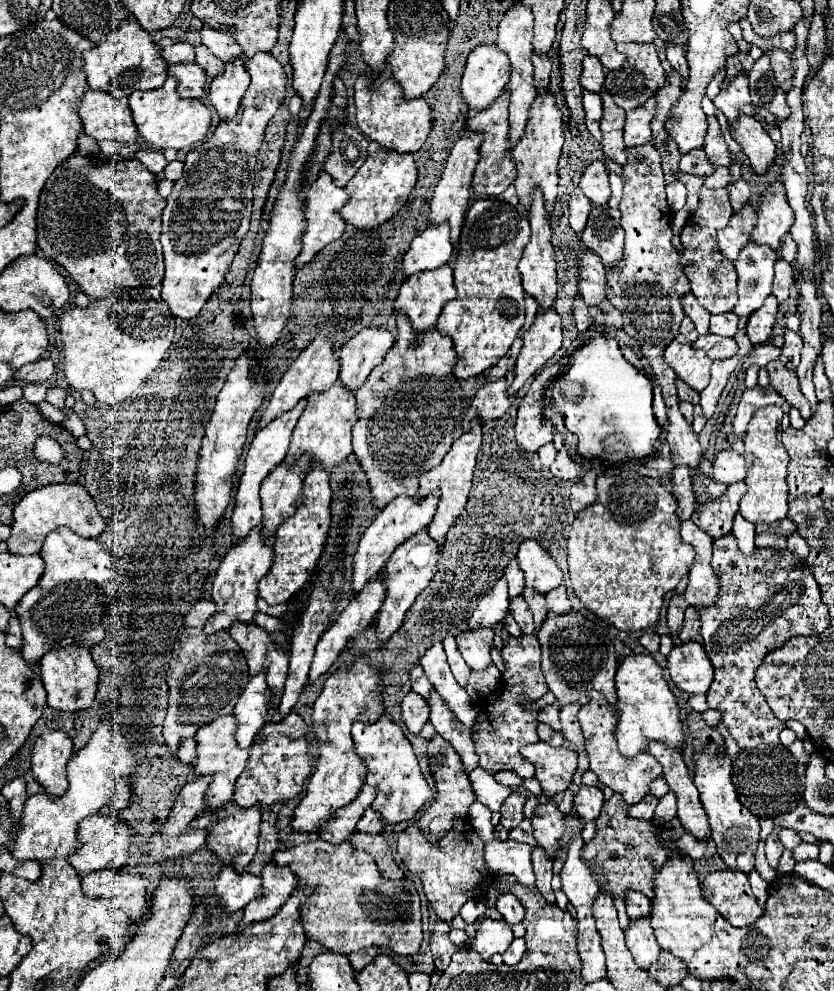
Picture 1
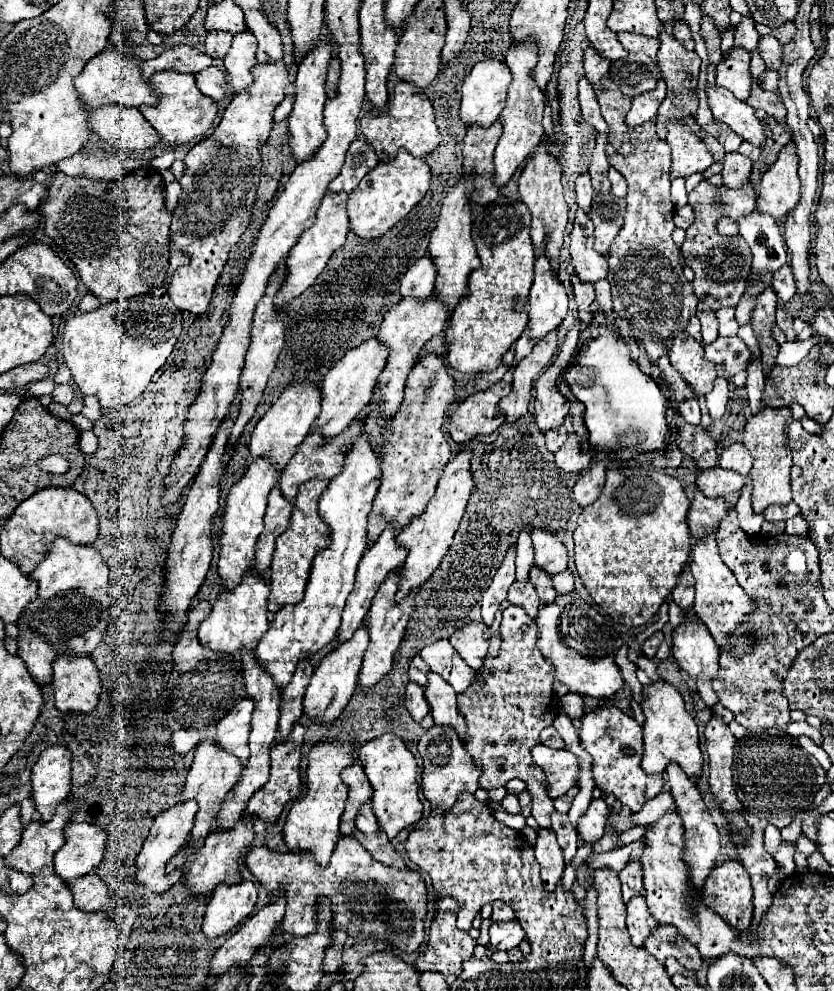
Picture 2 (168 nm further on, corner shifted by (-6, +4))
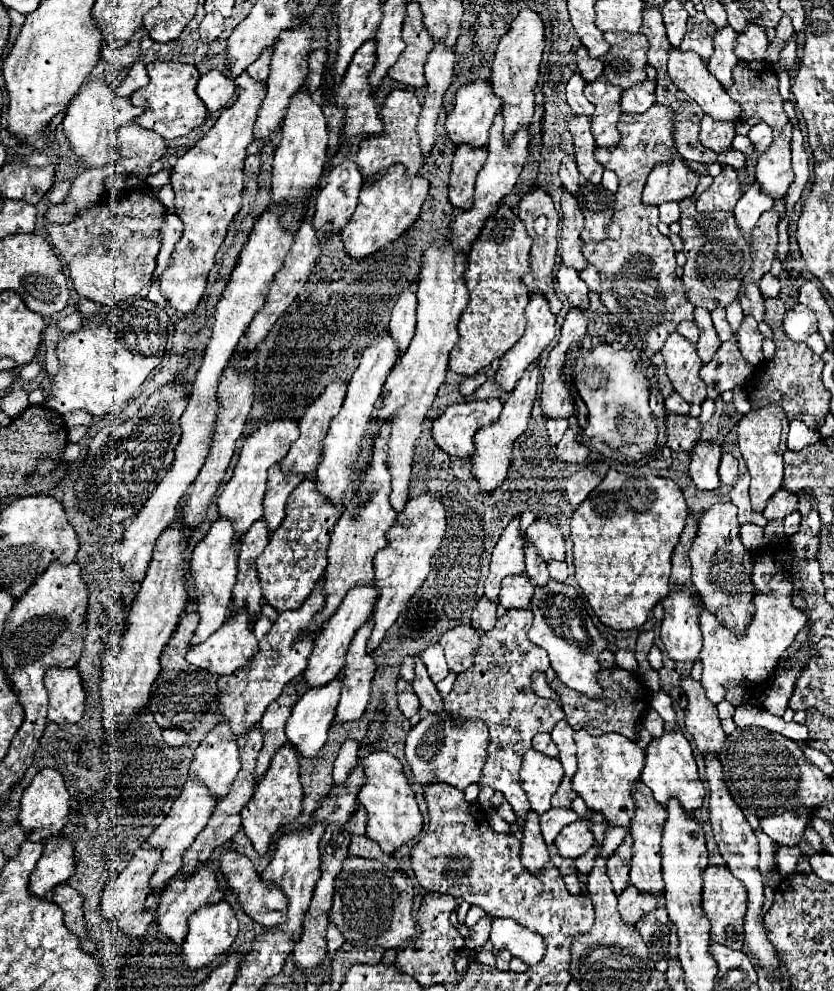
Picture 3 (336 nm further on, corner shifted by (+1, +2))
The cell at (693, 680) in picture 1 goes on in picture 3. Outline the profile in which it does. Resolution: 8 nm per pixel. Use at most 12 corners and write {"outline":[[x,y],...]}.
{"outline":[[691,588],[663,600],[661,640],[675,662],[697,662],[701,630]]}

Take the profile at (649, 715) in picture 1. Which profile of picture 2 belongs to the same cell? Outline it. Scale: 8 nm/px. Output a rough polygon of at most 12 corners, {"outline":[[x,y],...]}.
{"outline":[[664,680],[642,698],[646,774],[702,776],[698,728]]}

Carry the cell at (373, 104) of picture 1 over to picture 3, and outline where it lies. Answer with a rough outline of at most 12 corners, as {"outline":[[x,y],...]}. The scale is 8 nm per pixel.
{"outline":[[395,88],[381,106],[383,132],[363,138],[357,166],[377,180],[391,164],[413,176],[425,158],[417,142],[421,104]]}

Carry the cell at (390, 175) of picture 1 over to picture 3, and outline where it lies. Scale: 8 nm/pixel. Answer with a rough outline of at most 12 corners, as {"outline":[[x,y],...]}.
{"outline":[[389,166],[365,182],[341,238],[351,258],[393,242],[419,216],[429,180]]}

